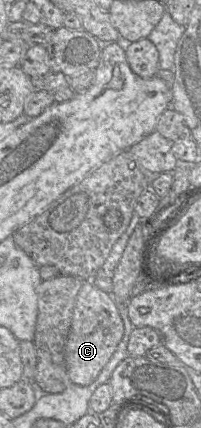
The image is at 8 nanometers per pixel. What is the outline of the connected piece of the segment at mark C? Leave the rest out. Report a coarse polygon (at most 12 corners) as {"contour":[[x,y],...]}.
{"contour":[[83,281],[65,344],[70,382],[92,384],[124,324],[113,297]]}

